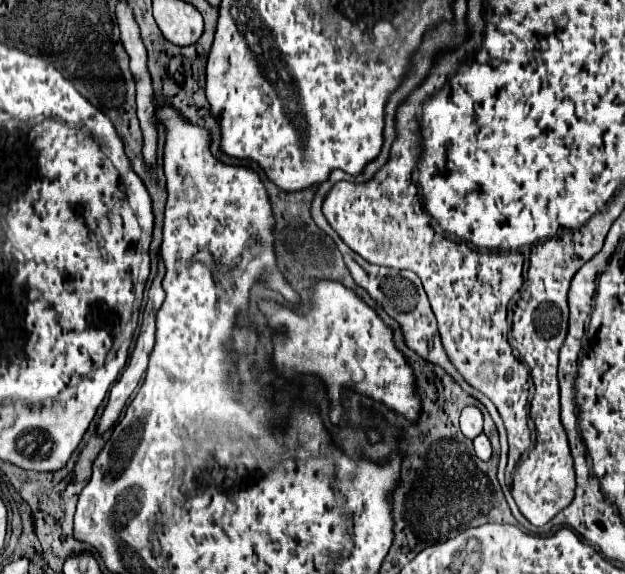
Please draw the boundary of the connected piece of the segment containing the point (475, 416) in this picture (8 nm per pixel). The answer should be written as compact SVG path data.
M474 405L466 407L460 415L460 429L468 439L474 439L482 433L482 411Z

